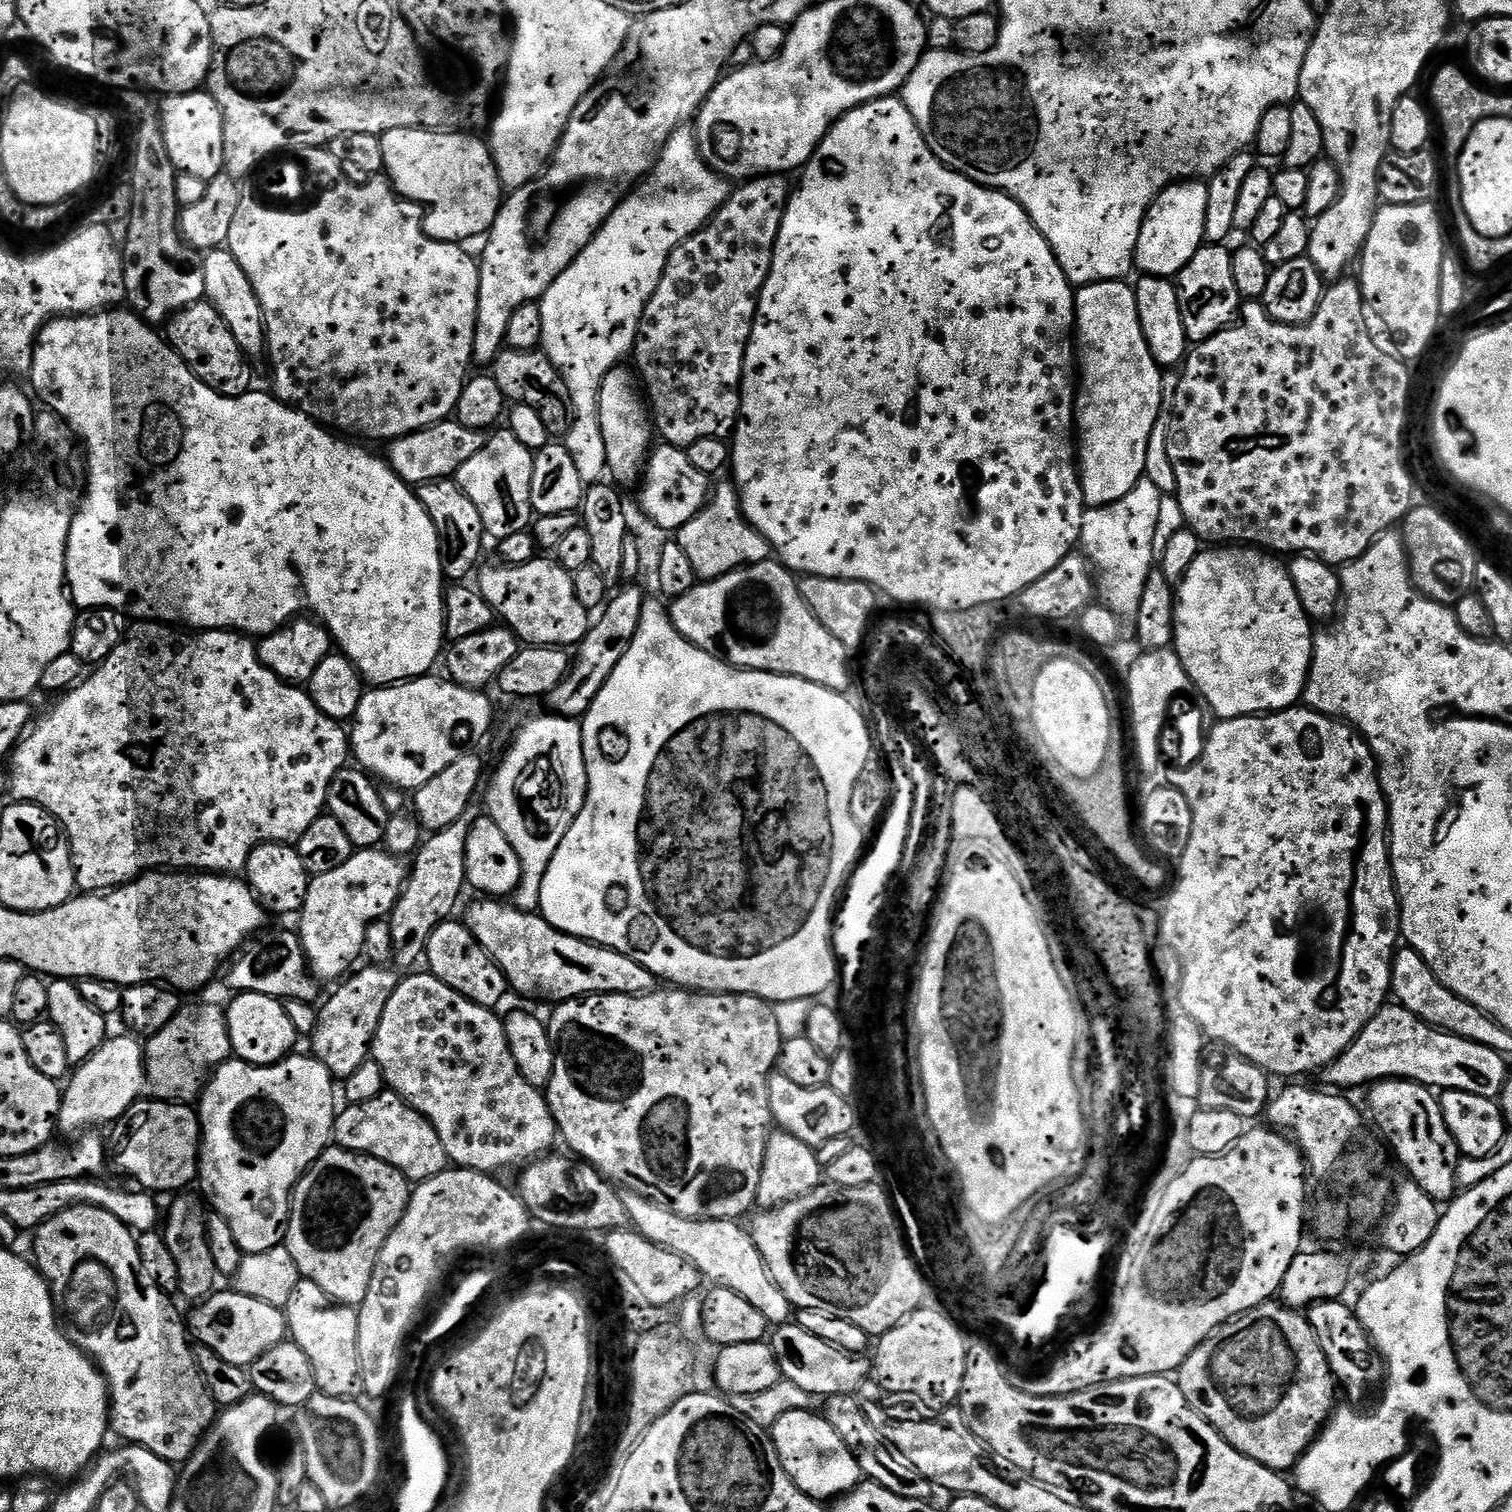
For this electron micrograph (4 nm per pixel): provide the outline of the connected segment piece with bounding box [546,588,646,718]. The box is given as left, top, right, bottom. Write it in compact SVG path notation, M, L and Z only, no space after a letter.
M624 588L616 597L614 596L603 605L602 611L599 613L601 616L597 620L595 617L591 621L588 632L575 649L576 656L574 652L574 659L571 661L564 680L547 693L546 700L552 707L549 709L553 713L573 718L583 717L588 707L594 702L598 690L602 690L606 678L610 678L614 666L622 658L624 649L632 640L632 633L635 632L640 621L646 593L640 588Z

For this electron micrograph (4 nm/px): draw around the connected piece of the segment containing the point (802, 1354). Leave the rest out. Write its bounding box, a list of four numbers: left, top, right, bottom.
[770,1322,870,1397]

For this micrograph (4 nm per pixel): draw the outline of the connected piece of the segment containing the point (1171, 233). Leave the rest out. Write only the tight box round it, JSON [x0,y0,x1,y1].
[1134,178,1208,278]

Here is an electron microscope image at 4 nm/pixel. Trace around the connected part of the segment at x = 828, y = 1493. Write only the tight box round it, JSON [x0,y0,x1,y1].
[770,1410,862,1502]

